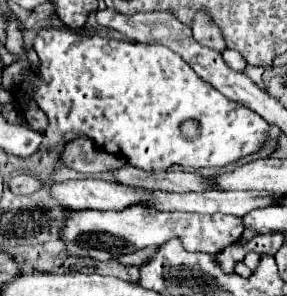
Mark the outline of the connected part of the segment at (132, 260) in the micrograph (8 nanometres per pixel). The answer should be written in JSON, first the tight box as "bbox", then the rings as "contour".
{"bbox":[120,249,156,265],"contour":[[[140,249],[140,251],[134,251],[134,253],[128,253],[128,255],[120,255],[120,263],[122,265],[140,265],[142,259],[146,259],[148,255],[152,255],[156,249]]]}

